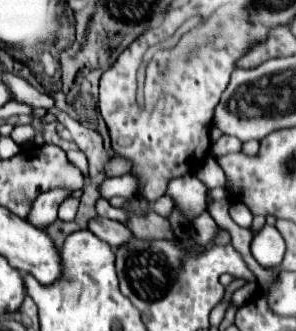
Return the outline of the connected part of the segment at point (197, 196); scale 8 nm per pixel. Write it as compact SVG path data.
M193 174L171 180L165 193L174 200L175 208L179 208L189 222L195 220L201 212L205 212L205 194L205 184Z

